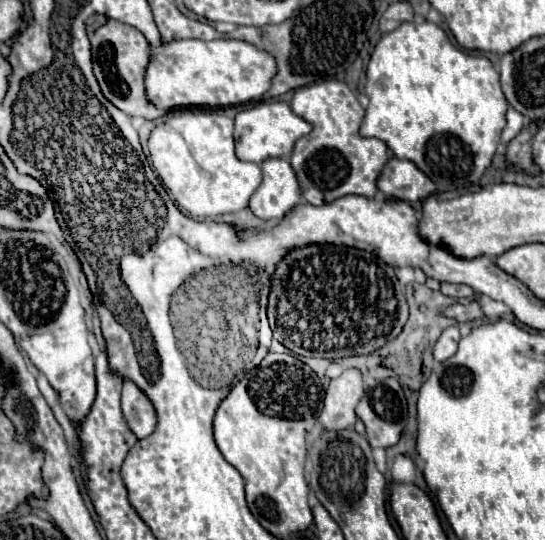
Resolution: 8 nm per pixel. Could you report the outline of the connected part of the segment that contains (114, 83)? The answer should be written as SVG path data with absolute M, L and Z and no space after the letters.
M110 19L92 37L94 75L100 83L104 97L128 115L136 115L136 117L144 117L144 119L158 119L162 115L162 111L156 109L154 105L150 105L150 101L146 97L146 87L144 87L144 75L146 75L150 57L152 57L152 53L150 53L150 43L146 41L146 37L138 29L134 29L130 25L122 25L120 21Z

